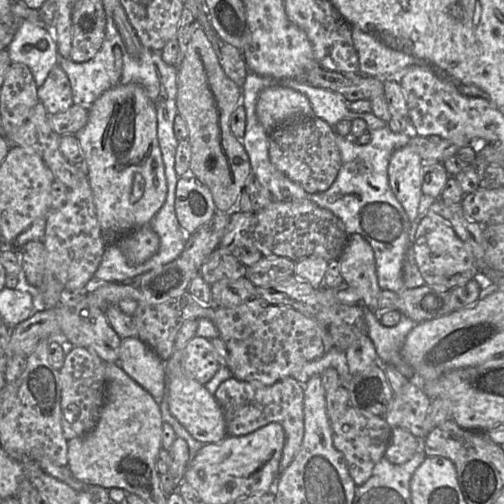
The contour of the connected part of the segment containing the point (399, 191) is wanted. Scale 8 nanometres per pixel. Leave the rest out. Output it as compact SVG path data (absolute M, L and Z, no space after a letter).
M404 146L392 153L387 170L391 190L403 206L411 223L417 220L419 203L423 196L422 166L420 155L410 146Z

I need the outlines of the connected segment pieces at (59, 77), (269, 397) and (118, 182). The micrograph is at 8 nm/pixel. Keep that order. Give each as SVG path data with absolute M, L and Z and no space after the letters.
M59 65L49 72L37 93L49 115L62 113L74 104L69 78Z
M292 376L264 386L230 378L220 384L214 397L224 413L227 435L244 436L270 423L279 423L285 432L280 473L297 455L304 436L304 385Z
M120 85L105 91L90 107L88 121L76 135L85 158L85 172L92 190L96 215L106 246L122 235L145 226L167 197L165 165L157 137L157 110L143 87Z

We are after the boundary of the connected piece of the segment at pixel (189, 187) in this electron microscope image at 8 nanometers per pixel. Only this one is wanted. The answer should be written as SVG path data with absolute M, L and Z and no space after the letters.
M193 175L179 177L175 213L179 225L190 234L211 220L217 209L209 188Z

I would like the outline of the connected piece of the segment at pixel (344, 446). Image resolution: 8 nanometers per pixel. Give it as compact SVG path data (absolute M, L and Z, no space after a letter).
M349 406L339 418L331 422L331 430L333 445L343 454L350 476L357 486L363 484L371 476L375 464L384 457L392 428L383 416Z

